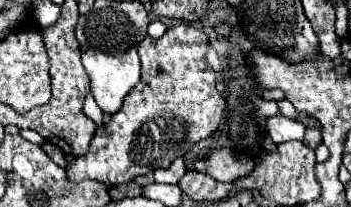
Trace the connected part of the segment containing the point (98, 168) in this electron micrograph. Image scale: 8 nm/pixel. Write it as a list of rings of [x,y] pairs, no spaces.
[[[188,24],[168,28],[162,38],[146,36],[138,48],[142,80],[126,94],[122,110],[96,130],[90,152],[72,160],[66,174],[72,180],[94,178],[116,186],[148,170],[168,168],[200,140],[212,136],[224,118],[224,98],[216,90],[214,70],[204,62],[206,42],[206,34]]]

